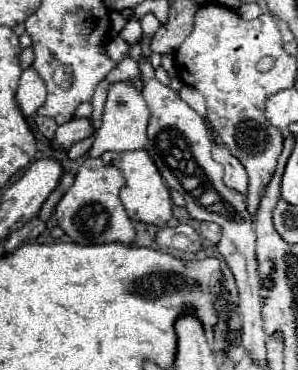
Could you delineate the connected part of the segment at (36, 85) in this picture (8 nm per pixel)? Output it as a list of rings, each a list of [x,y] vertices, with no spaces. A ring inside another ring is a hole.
[[[26,68],[20,76],[20,86],[16,92],[18,106],[24,116],[34,116],[36,110],[46,100],[46,86],[40,78],[40,74],[34,68]]]

